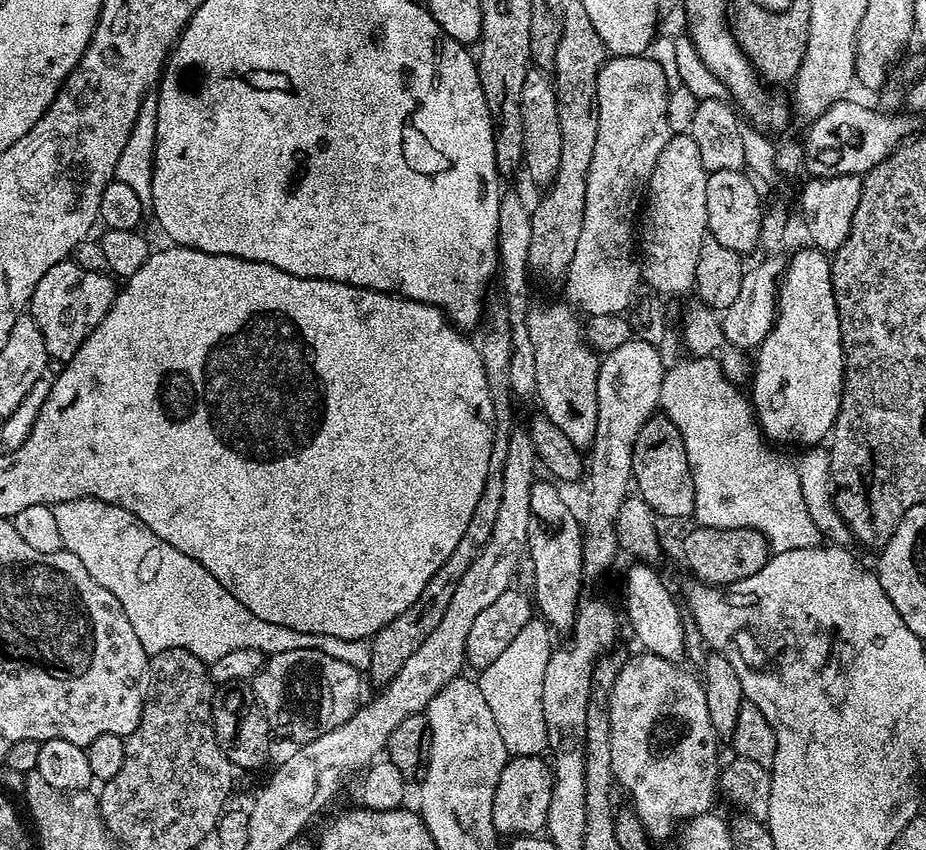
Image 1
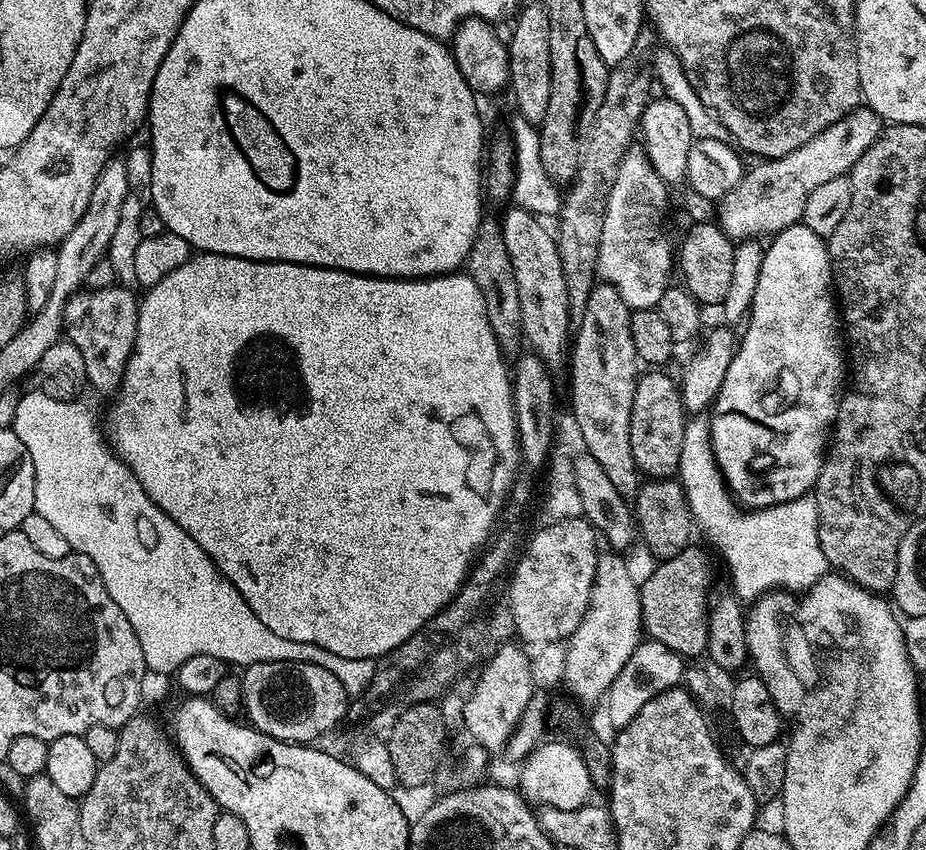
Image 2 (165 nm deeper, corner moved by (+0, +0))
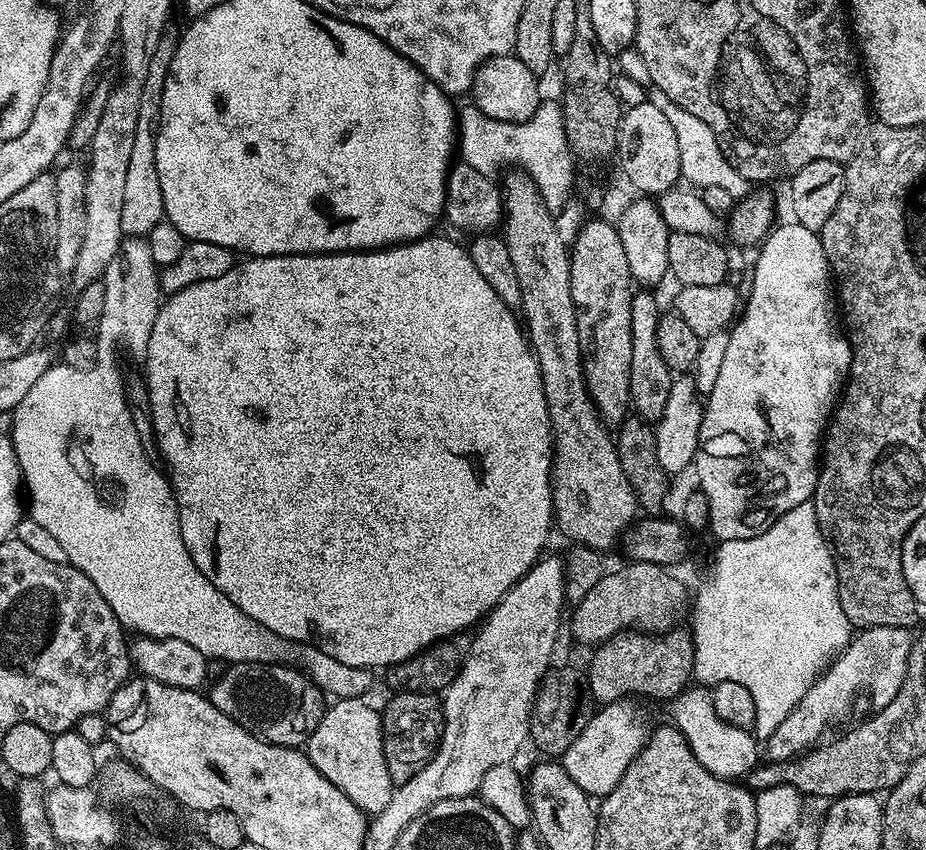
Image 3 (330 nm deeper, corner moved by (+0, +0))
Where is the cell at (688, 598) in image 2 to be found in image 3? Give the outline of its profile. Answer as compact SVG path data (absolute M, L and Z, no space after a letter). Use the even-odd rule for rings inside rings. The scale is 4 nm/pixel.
M635 630L619 632L593 652L596 653L586 665L586 673L593 701L600 706L614 704L632 696L649 696L652 700L669 702L688 688L693 679L694 646L691 631L688 630L659 634Z

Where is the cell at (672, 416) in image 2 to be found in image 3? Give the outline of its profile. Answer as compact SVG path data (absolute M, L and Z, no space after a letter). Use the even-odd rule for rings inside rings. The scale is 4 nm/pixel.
M637 291L630 306L630 404L644 420L655 422L664 413L666 398L670 398L674 373L662 362L662 354L658 354L658 322L662 308L648 292L651 291Z

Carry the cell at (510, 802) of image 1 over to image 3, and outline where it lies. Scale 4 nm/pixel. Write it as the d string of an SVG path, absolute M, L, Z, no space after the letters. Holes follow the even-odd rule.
M617 702L605 704L595 714L589 718L588 725L581 733L573 735L572 741L564 749L562 763L566 774L582 786L582 790L587 796L593 798L603 798L622 782L622 774L634 762L634 758L644 749L646 739L646 728L640 721L640 716L636 713L636 708L632 702Z

